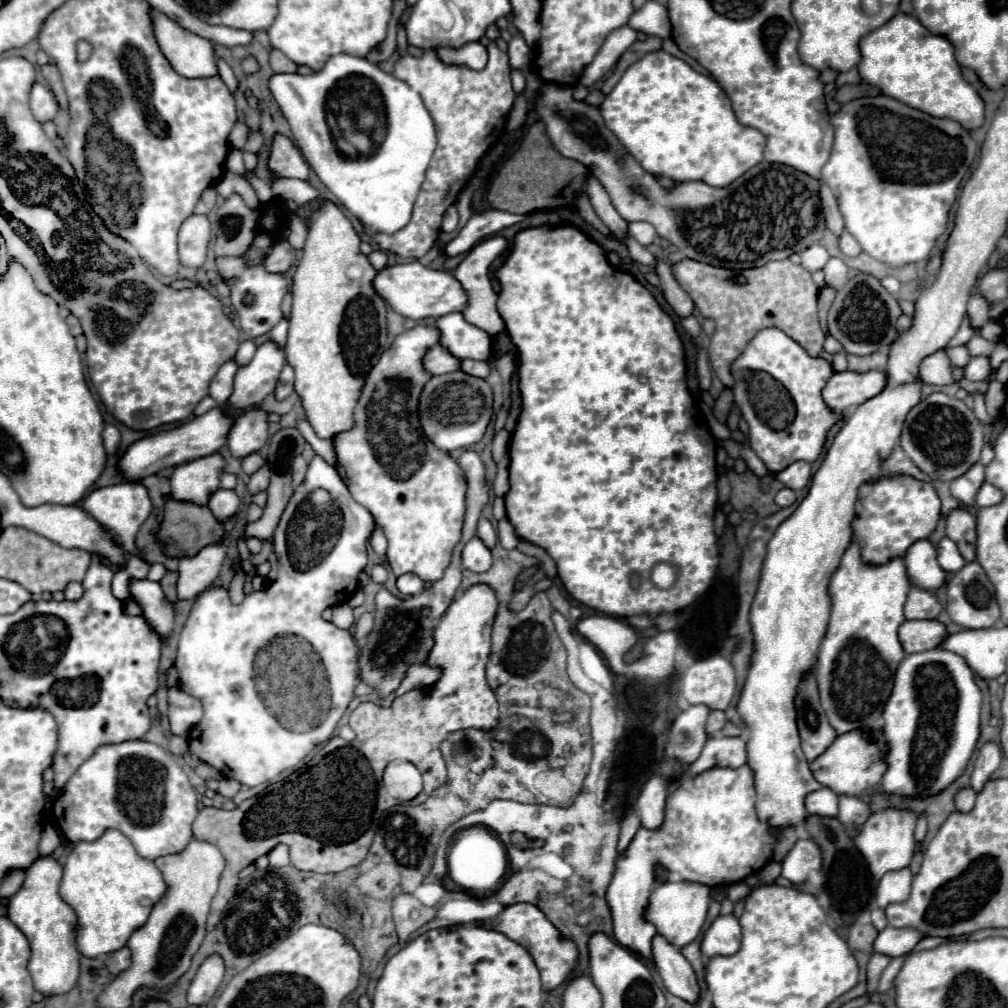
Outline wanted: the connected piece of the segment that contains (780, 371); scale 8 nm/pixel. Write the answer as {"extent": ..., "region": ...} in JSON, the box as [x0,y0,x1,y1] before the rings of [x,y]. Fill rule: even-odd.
{"extent":[731,327,845,475],"region":[[[765,327],[747,343],[743,353],[733,361],[731,373],[735,377],[735,385],[731,389],[733,401],[749,425],[749,447],[765,463],[767,471],[777,475],[795,461],[807,461],[807,463],[817,461],[817,457],[823,451],[829,429],[837,421],[845,419],[843,411],[831,413],[829,405],[821,397],[827,379],[833,375],[831,363],[823,357],[811,357],[797,341],[785,335],[779,327]]]}

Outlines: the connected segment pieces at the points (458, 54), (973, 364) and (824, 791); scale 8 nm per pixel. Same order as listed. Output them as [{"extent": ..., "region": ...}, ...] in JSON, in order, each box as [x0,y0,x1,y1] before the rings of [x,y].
[{"extent":[437,43,487,71],"region":[[[467,43],[465,47],[459,49],[437,49],[439,59],[445,63],[455,63],[455,65],[467,65],[475,71],[479,71],[481,67],[485,67],[487,63],[487,51],[485,45],[481,43]]]},{"extent":[965,355,991,381],"region":[[[983,355],[971,357],[971,361],[965,367],[965,377],[971,381],[987,379],[989,373],[991,373],[991,363],[989,363],[989,357],[983,357]]]},{"extent":[805,787,839,817],"region":[[[821,787],[819,791],[813,791],[805,797],[805,807],[809,815],[821,815],[821,817],[837,817],[839,797],[829,791],[827,787]]]}]

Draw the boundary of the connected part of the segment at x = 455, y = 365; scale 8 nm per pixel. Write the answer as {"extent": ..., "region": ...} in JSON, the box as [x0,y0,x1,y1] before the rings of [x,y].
{"extent":[423,345,461,375],"region":[[[435,345],[423,359],[425,369],[433,375],[443,375],[443,373],[451,373],[457,371],[461,367],[461,359],[457,359],[455,355],[451,355],[449,351],[445,351],[445,347]]]}

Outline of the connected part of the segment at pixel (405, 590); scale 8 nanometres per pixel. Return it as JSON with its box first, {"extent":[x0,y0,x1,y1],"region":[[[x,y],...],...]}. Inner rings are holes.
{"extent":[397,573,425,595],"region":[[[405,573],[397,579],[397,587],[403,595],[415,595],[415,593],[421,593],[425,589],[425,581],[421,581],[413,573]]]}

